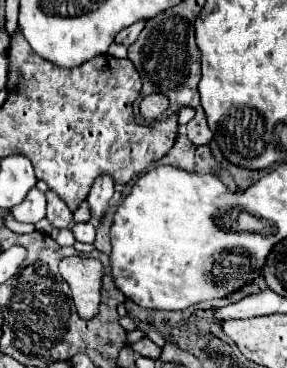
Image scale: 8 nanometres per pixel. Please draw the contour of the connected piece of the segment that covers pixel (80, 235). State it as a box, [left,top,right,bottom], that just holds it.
[71,221,95,243]

